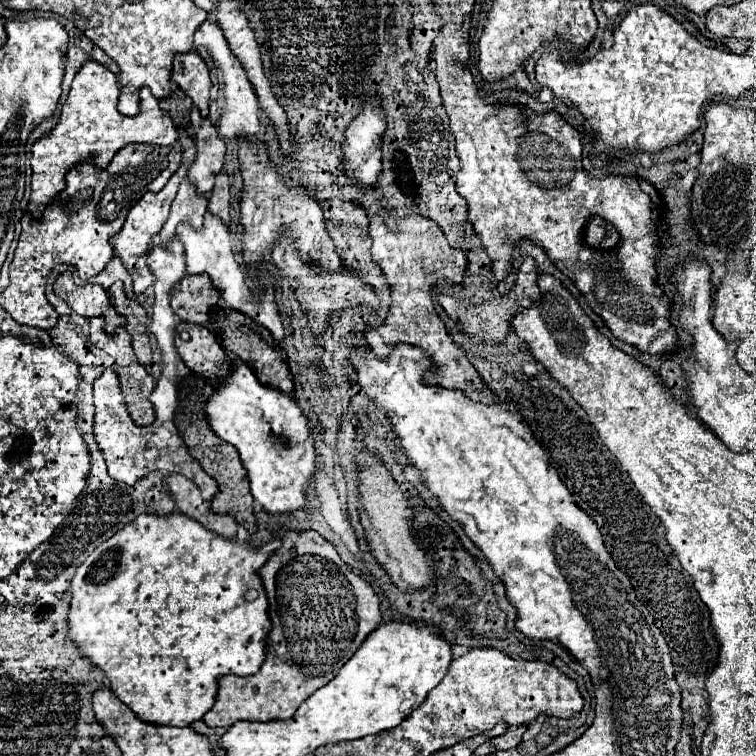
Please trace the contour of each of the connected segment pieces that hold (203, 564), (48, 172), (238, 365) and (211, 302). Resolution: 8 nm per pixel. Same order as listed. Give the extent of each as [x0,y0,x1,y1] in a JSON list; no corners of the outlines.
[[69,513,271,725],[29,61,177,219],[205,353,317,515],[171,273,221,327]]

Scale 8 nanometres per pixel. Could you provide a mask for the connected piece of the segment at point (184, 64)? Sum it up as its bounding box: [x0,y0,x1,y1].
[171,53,209,117]

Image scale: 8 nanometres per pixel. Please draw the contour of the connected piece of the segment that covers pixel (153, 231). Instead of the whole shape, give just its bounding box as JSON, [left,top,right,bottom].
[113,145,195,293]

